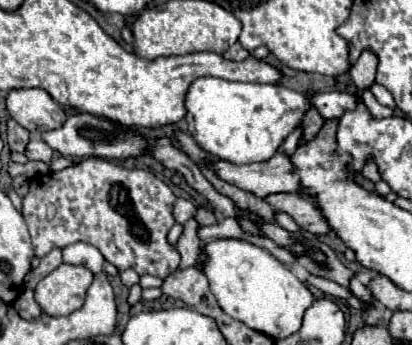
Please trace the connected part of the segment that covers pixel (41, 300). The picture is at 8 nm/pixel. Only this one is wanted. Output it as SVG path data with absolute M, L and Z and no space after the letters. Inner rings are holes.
M60 264L52 274L42 278L36 286L36 302L42 312L50 316L66 316L84 306L86 290L94 274L84 266Z

